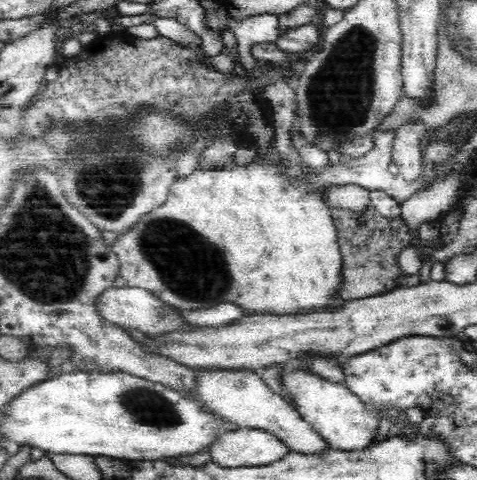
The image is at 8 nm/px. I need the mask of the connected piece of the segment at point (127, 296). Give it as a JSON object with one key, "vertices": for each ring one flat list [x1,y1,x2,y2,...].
{"vertices":[[113,287,102,290,92,300,92,305,96,309,96,313,107,323,118,325,122,328,137,328,145,332,147,336,156,336,160,332,170,332,174,328,185,326,184,321,180,321,176,317,176,313,172,311,169,305,158,301,156,297,148,294,139,287]]}

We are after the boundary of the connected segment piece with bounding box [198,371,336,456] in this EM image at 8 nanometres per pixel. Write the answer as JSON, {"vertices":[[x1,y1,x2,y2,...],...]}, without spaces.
{"vertices":[[202,371,199,373,198,398,203,400,207,410,214,414,219,420,234,422,240,426,249,426,250,428,262,429,276,435,291,452,308,456,320,456,335,451,331,444,324,440,324,437,314,430,304,419,296,412,291,404,286,402,282,394,275,393,256,373,248,372,218,372]]}

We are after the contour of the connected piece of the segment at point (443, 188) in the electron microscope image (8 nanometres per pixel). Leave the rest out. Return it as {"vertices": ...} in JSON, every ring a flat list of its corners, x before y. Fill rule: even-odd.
{"vertices":[[452,177,436,183,429,191,414,193,400,203,402,223,408,231,410,242,418,242,418,228,436,218,442,210,448,210,448,202,454,198,458,181]]}

